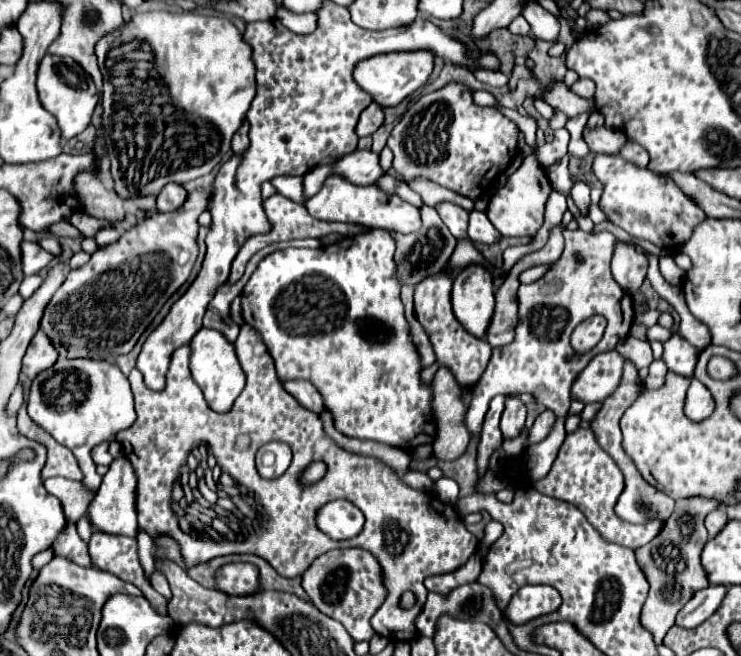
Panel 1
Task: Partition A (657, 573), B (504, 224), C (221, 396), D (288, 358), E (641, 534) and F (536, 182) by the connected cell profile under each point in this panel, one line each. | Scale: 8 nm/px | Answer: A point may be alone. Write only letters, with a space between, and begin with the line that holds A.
A
B F
C
D
E

